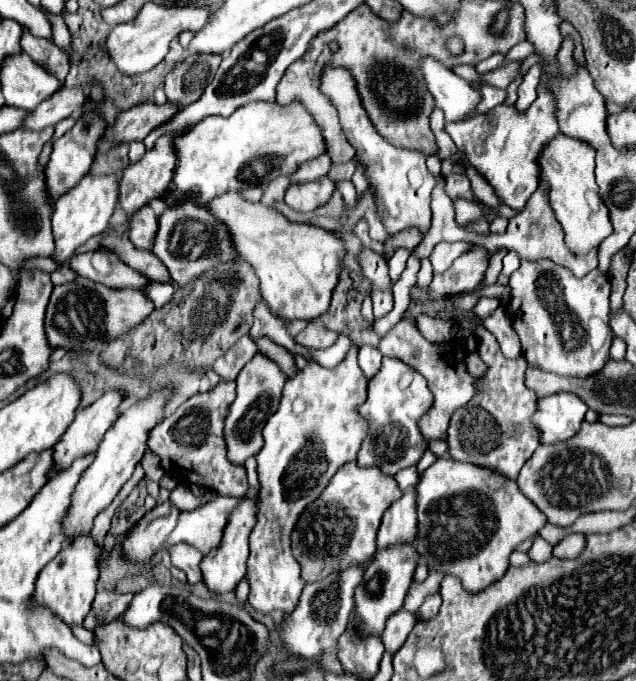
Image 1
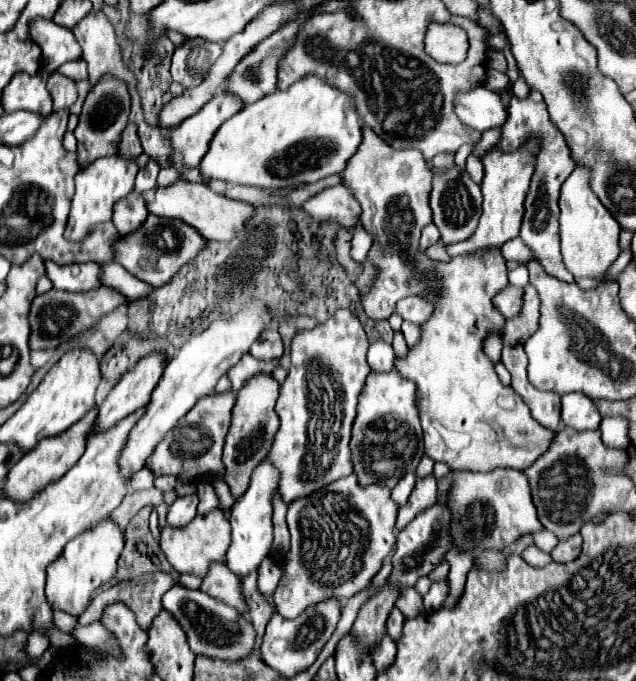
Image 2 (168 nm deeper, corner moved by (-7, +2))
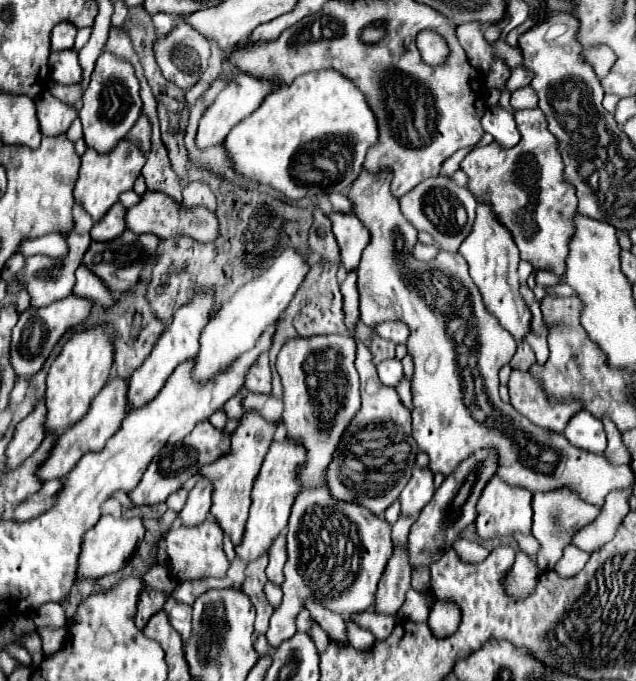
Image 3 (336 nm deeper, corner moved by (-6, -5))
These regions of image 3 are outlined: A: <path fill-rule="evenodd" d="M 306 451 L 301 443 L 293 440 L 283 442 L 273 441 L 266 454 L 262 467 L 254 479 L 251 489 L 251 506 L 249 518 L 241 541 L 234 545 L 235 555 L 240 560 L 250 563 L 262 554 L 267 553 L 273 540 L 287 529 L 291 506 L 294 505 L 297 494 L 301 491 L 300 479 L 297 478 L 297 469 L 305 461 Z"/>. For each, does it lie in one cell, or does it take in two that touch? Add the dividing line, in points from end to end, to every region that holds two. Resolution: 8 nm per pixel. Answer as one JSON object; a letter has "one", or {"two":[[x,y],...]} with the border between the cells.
{"A":"one"}

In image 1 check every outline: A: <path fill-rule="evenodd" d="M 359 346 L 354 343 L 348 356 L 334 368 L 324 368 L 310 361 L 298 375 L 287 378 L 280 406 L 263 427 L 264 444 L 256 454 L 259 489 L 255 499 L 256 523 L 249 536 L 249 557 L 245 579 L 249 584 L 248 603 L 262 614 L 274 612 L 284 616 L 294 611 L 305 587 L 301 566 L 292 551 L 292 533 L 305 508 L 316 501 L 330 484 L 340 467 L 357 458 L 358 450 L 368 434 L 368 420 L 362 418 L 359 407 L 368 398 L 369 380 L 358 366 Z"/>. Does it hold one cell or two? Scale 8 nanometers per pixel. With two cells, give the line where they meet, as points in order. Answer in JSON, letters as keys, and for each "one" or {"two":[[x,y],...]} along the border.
{"A":"one"}

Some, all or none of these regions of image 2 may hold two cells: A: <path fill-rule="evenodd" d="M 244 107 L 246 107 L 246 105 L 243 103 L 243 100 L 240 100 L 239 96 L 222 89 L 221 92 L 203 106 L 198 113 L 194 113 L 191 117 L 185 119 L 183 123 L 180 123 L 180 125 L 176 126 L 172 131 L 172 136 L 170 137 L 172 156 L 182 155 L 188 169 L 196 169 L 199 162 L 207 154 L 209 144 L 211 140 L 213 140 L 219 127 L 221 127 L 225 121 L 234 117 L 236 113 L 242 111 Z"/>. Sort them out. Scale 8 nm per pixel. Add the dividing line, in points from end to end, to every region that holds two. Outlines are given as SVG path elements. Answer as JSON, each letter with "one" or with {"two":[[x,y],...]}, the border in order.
{"A":"one"}

